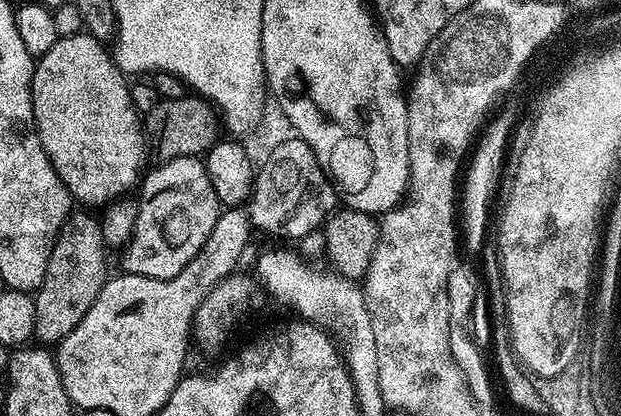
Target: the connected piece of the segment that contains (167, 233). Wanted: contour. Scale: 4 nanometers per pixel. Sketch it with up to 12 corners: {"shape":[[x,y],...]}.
{"shape":[[206,163],[142,177],[123,272],[173,278],[205,246],[221,205]]}

